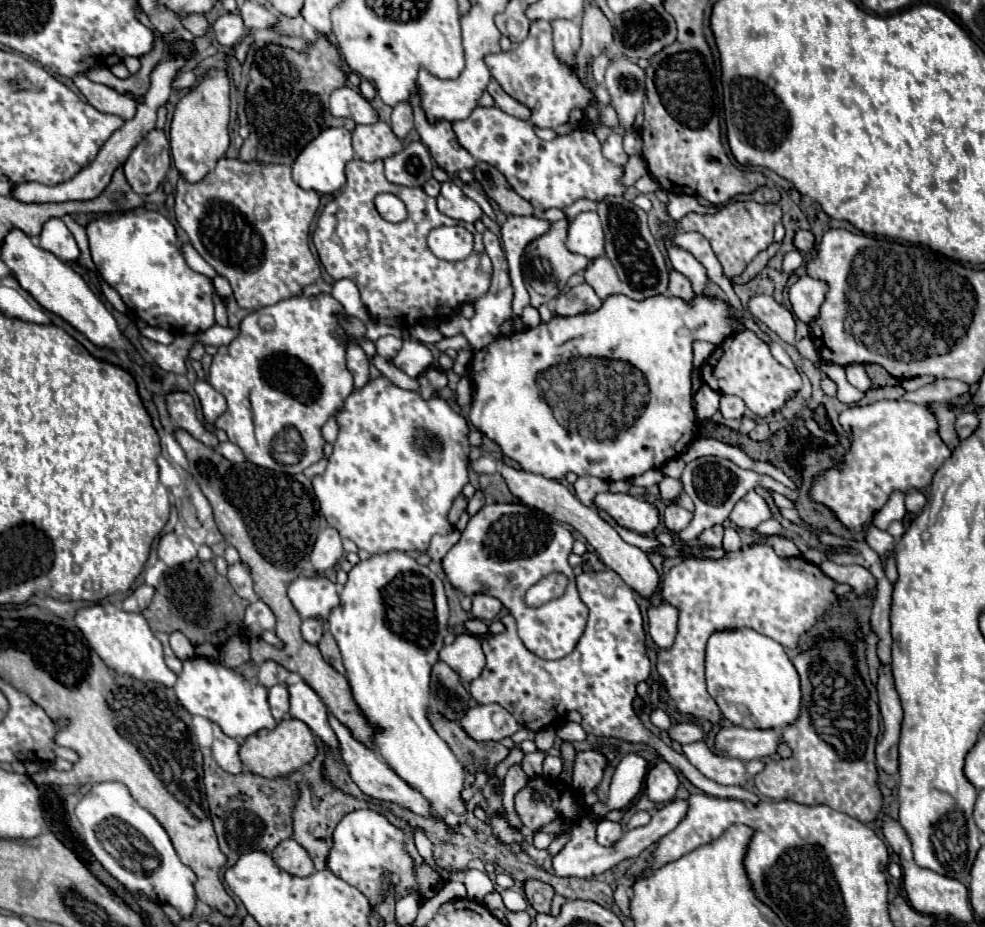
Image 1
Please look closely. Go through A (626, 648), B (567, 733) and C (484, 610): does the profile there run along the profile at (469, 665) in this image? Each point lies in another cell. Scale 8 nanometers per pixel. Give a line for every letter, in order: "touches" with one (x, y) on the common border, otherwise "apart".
A: touches (484, 662)
B: apart
C: apart

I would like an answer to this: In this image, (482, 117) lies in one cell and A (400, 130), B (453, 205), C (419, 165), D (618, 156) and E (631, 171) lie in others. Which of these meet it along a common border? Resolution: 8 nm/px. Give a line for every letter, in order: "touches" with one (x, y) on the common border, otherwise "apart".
A: apart
B: apart
C: apart
D: touches (608, 159)
E: touches (619, 178)

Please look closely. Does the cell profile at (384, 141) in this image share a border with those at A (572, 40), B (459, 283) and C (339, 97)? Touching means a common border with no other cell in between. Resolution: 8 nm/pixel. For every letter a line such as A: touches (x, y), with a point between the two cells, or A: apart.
A: apart
B: touches (372, 161)
C: touches (367, 124)

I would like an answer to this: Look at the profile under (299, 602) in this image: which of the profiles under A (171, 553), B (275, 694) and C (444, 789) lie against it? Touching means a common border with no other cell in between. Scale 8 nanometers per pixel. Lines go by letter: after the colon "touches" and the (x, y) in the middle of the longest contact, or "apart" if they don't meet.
A: apart
B: apart
C: touches (335, 606)

